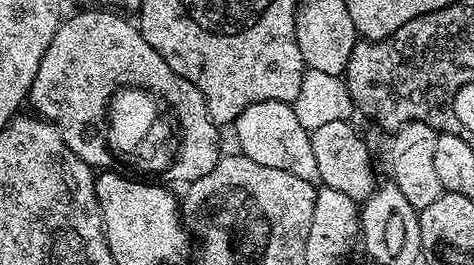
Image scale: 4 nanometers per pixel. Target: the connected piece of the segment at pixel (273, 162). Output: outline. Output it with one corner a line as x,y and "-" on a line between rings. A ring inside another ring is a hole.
259,101
251,104
233,123
240,144
240,153
267,168
290,172
311,185
320,183
320,172
314,157
310,131
298,119
294,107
288,102

